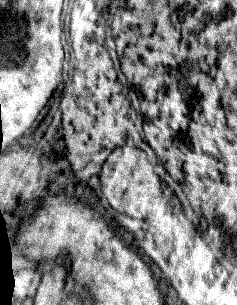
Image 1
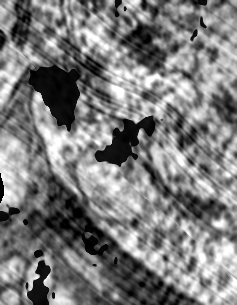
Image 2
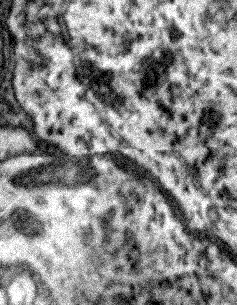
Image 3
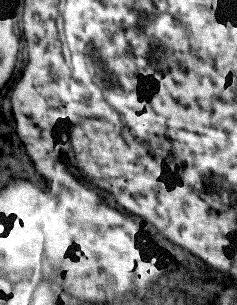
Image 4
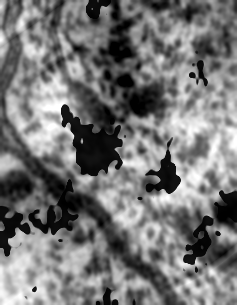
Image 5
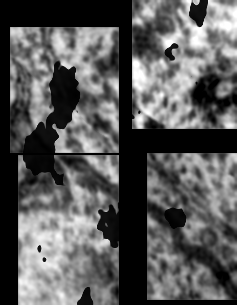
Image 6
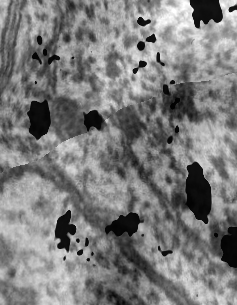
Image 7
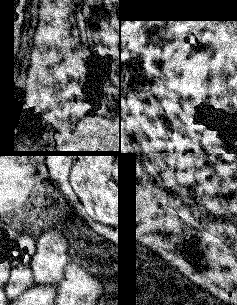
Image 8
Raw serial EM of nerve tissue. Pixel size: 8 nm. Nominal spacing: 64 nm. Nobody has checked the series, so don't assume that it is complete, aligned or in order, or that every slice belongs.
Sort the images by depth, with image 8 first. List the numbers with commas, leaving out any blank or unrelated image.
8, 2, 1, 4, 7, 5, 3, 6

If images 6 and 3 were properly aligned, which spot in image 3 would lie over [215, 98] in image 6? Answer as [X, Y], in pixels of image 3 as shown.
[224, 131]

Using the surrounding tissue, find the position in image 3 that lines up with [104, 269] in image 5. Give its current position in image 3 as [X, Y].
[164, 248]

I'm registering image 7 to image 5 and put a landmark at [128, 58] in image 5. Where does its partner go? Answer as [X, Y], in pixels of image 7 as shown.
[116, 75]

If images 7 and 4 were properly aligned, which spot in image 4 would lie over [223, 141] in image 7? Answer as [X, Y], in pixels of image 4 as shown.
[215, 93]

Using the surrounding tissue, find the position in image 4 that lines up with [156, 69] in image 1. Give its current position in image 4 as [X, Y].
[113, 26]

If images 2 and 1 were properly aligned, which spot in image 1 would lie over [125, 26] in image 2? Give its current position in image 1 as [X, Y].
[171, 54]

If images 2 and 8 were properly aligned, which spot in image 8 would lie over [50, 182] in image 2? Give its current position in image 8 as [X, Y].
[49, 185]

